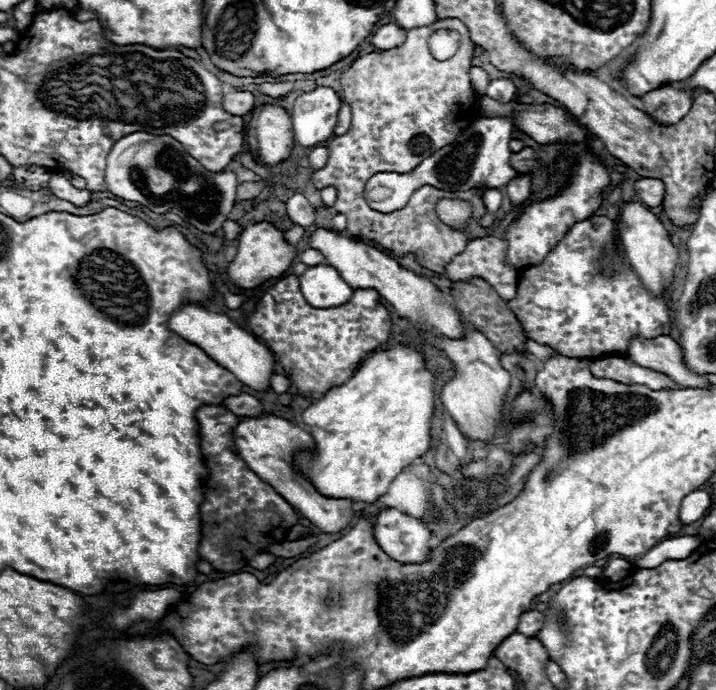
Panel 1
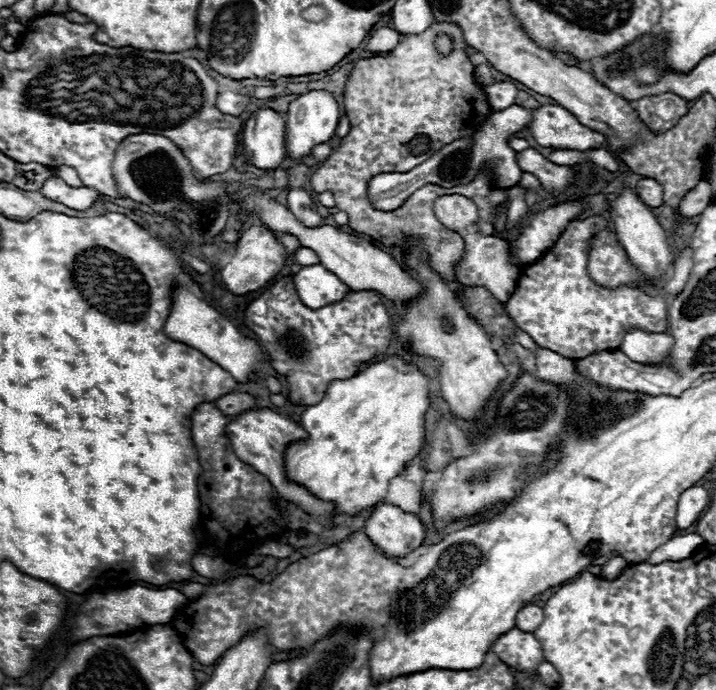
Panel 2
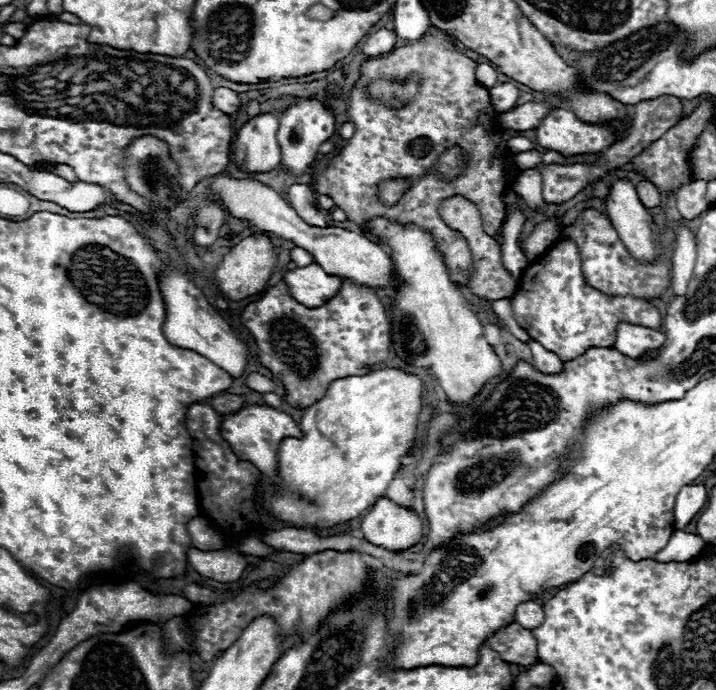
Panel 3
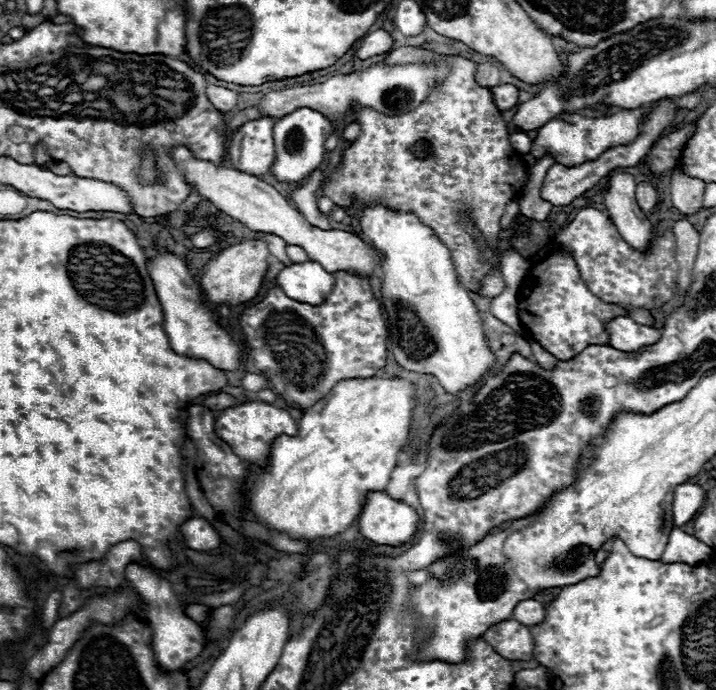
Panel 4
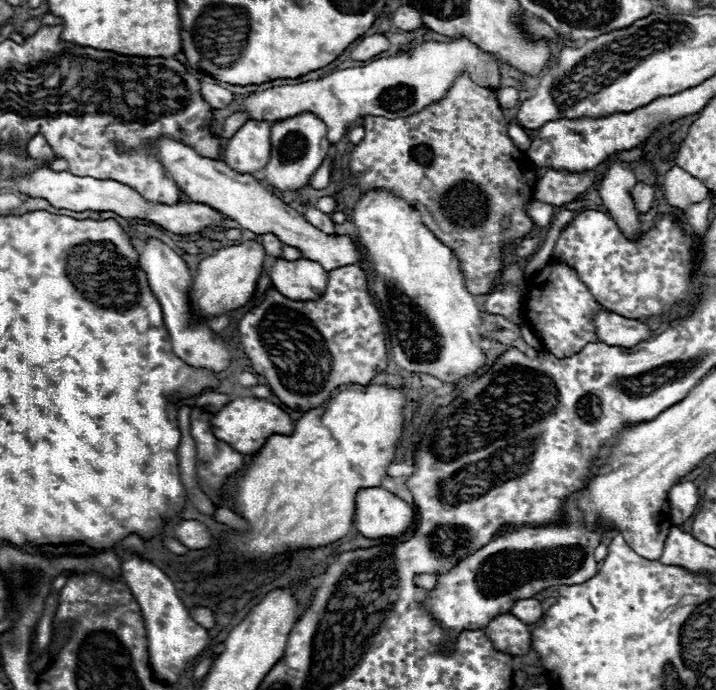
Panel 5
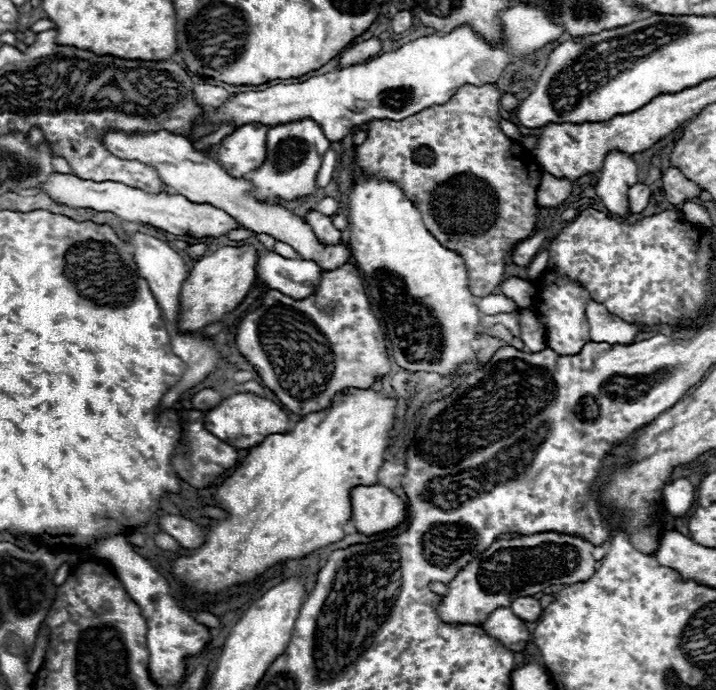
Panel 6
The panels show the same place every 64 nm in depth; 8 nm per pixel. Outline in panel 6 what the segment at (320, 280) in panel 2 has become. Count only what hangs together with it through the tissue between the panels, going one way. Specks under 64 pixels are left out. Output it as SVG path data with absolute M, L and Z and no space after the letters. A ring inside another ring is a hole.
M262 252L256 274L268 288L276 288L294 300L304 300L318 288L322 268L312 260L290 260L274 252Z

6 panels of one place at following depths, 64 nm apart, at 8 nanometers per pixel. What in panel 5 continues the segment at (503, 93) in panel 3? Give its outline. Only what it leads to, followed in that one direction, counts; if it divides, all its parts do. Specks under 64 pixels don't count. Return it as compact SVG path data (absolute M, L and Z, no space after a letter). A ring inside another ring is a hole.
M512 86L506 88L496 88L496 98L502 108L514 108L518 106L518 90Z

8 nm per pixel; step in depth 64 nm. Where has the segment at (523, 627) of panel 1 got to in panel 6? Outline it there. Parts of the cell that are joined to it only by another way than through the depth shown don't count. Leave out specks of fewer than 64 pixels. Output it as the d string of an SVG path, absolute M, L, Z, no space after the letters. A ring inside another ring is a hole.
M524 596L524 598L516 598L510 606L512 612L516 612L516 616L520 616L520 620L524 622L534 622L540 618L542 614L542 606L536 598L532 596Z

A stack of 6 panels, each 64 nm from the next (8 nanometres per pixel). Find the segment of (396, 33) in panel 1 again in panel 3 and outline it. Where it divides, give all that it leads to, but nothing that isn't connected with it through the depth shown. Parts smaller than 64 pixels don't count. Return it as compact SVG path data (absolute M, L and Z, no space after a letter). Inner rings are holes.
M380 28L378 32L374 32L374 34L364 42L362 54L366 54L366 56L386 54L386 52L390 52L390 50L396 48L396 42L398 42L396 32L386 30L386 28Z

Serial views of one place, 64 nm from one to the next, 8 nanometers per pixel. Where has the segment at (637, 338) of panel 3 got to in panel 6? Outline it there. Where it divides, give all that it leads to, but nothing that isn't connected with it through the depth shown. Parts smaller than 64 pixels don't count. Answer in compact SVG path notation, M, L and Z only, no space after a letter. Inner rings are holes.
M588 302L586 316L590 322L590 336L594 342L608 344L632 344L636 334L640 332L638 324L628 324L616 314L610 314L602 304Z

